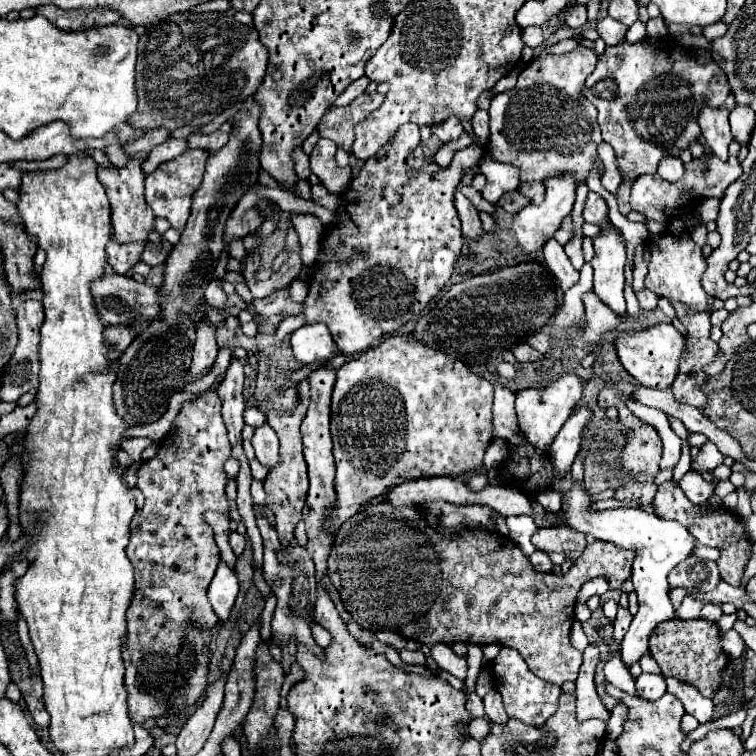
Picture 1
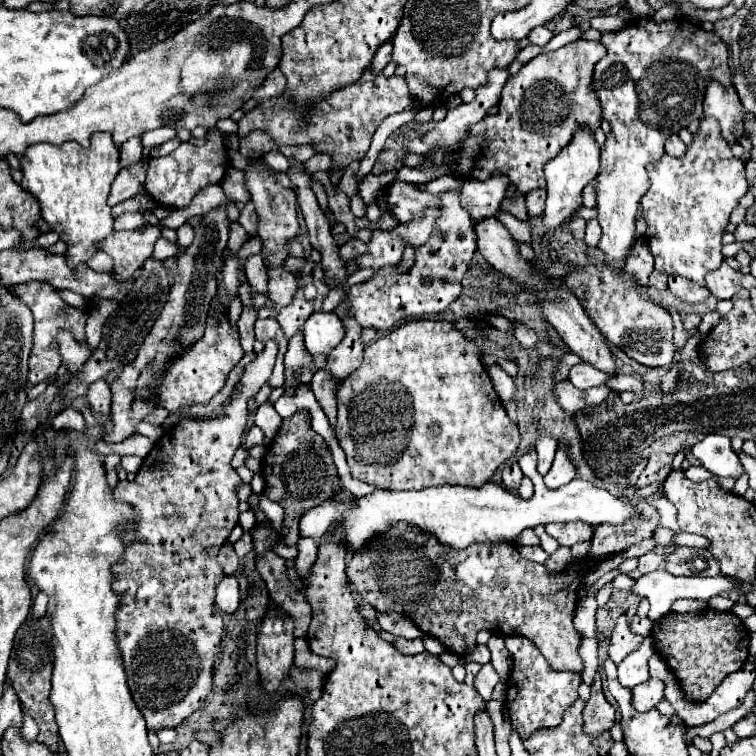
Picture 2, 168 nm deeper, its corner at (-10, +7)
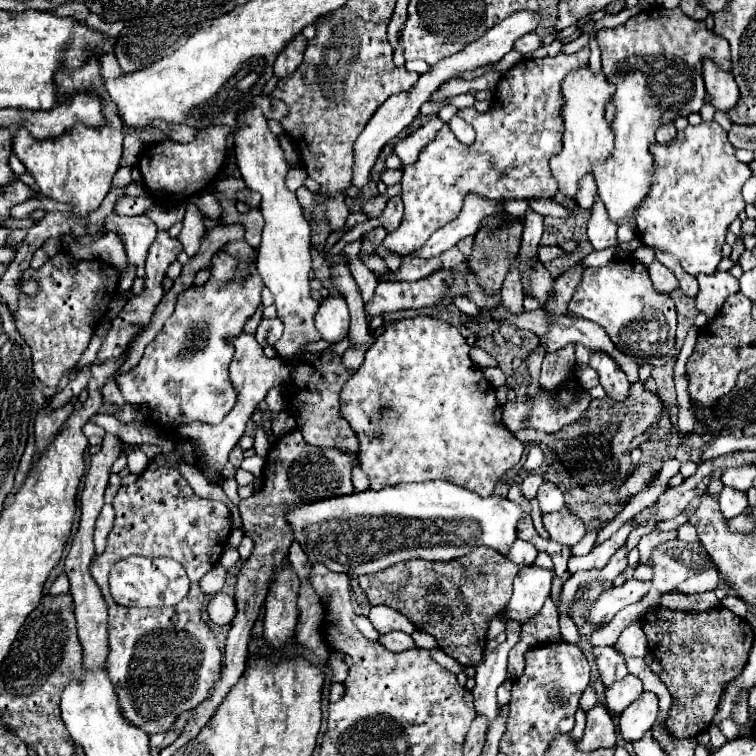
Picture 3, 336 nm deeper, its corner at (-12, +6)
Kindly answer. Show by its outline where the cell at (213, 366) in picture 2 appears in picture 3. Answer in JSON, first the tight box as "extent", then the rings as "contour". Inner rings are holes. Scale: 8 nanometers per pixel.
{"extent":[116,252,264,430],"contour":[[[218,252],[212,258],[208,282],[200,288],[190,286],[178,296],[174,314],[146,346],[140,364],[116,378],[124,400],[130,404],[146,404],[152,410],[152,420],[160,428],[170,430],[176,424],[194,420],[218,424],[236,402],[236,392],[228,378],[228,366],[234,356],[232,338],[242,332],[244,322],[260,306],[264,286],[254,266],[244,284],[234,282],[236,264],[236,258]]]}

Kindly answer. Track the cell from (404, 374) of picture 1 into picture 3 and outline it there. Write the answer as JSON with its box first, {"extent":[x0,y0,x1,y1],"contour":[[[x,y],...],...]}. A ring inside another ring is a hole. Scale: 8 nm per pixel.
{"extent":[340,316,524,496],"contour":[[[430,316],[392,322],[368,348],[364,364],[340,392],[340,414],[358,436],[358,462],[372,490],[404,482],[446,480],[488,496],[498,480],[520,462],[524,442],[502,424],[496,390],[472,364],[468,352],[470,346],[456,326]]]}

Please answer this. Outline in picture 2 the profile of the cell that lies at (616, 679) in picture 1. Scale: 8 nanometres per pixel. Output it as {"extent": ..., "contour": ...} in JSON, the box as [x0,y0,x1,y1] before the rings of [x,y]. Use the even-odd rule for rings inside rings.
{"extent":[630,615,652,635],"contour":[[[636,615],[636,617],[634,617],[634,621],[632,621],[632,625],[630,625],[630,629],[632,629],[634,633],[648,635],[648,633],[650,633],[650,629],[652,629],[652,621],[650,621],[650,619],[640,619],[640,617]]]}

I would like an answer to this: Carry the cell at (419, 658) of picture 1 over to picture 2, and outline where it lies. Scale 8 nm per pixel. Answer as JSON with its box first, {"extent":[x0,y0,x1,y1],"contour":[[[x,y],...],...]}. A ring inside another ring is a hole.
{"extent":[392,637,424,655],"contour":[[[396,637],[392,641],[392,645],[402,653],[402,655],[418,655],[424,651],[424,643],[422,639],[414,639],[414,641],[408,641],[408,639],[402,639],[402,637]]]}

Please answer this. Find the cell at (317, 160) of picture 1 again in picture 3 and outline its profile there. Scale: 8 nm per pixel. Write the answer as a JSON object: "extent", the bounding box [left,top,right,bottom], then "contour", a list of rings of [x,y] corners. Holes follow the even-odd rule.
{"extent":[286,166,308,192],"contour":[[[292,166],[292,168],[288,170],[288,180],[286,180],[286,184],[288,184],[288,188],[290,188],[292,192],[296,192],[296,190],[304,184],[306,178],[308,178],[308,172],[306,172],[302,166]]]}

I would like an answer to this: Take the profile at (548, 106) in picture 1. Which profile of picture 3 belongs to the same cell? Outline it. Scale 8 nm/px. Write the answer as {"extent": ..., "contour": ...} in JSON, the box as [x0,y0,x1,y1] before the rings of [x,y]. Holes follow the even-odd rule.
{"extent":[382,46,588,256],"contour":[[[588,46],[574,54],[558,54],[554,58],[526,58],[498,82],[490,112],[480,114],[474,108],[460,108],[458,116],[476,130],[476,140],[466,146],[444,124],[432,144],[420,152],[418,160],[402,170],[404,218],[394,232],[386,234],[382,246],[398,256],[420,250],[438,228],[458,216],[462,200],[470,192],[500,202],[508,198],[552,198],[556,194],[556,182],[548,172],[548,160],[562,150],[562,80],[570,72],[588,66],[588,58]]]}

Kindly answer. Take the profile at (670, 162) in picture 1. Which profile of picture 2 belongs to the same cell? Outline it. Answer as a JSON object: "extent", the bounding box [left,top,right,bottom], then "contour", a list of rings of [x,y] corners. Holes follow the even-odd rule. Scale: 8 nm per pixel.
{"extent":[666,135,686,157],"contour":[[[670,135],[670,137],[666,139],[666,153],[668,153],[668,155],[682,157],[684,151],[686,151],[686,145],[680,141],[678,135]]]}

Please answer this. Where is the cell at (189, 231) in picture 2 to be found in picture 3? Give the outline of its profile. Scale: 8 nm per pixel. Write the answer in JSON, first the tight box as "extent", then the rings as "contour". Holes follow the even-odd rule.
{"extent":[178,202,206,256],"contour":[[[186,202],[186,216],[184,216],[184,228],[178,236],[180,244],[184,244],[184,252],[188,256],[194,256],[200,248],[200,240],[206,232],[204,226],[204,214],[200,212],[200,208],[192,202]]]}

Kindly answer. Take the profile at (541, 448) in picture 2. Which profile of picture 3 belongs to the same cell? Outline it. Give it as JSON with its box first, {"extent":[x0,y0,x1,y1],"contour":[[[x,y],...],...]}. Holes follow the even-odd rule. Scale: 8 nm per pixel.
{"extent":[522,472,544,498],"contour":[[[530,472],[530,476],[522,480],[522,492],[526,494],[526,498],[532,498],[542,484],[544,484],[544,476],[540,472]]]}

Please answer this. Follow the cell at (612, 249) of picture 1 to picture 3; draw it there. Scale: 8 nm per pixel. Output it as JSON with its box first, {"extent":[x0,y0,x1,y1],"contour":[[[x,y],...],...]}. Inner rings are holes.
{"extent":[592,6,732,224],"contour":[[[650,6],[642,10],[640,14],[632,16],[624,24],[616,28],[602,28],[596,34],[600,52],[602,52],[602,72],[610,84],[616,86],[616,92],[612,96],[612,104],[616,108],[616,116],[612,122],[612,132],[616,138],[614,152],[610,154],[610,160],[604,164],[594,164],[592,174],[598,184],[598,194],[606,206],[608,218],[614,224],[620,224],[628,214],[632,214],[642,200],[646,198],[650,186],[652,186],[652,176],[654,176],[654,158],[650,154],[650,144],[656,142],[654,134],[658,126],[662,124],[662,114],[664,110],[672,110],[674,106],[674,94],[676,94],[676,110],[678,116],[690,116],[692,112],[700,112],[704,106],[704,80],[702,80],[702,60],[712,60],[716,66],[724,70],[732,70],[732,60],[730,60],[730,46],[724,38],[716,36],[712,30],[706,28],[704,22],[692,20],[680,12],[680,8],[666,10],[662,6]]]}

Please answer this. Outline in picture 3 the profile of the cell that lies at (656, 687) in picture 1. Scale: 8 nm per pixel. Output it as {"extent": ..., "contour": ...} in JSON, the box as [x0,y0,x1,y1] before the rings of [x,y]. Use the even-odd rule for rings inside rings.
{"extent":[620,692,658,740],"contour":[[[642,692],[624,714],[620,714],[620,734],[624,740],[640,740],[648,728],[652,728],[658,714],[658,696],[652,692]]]}

